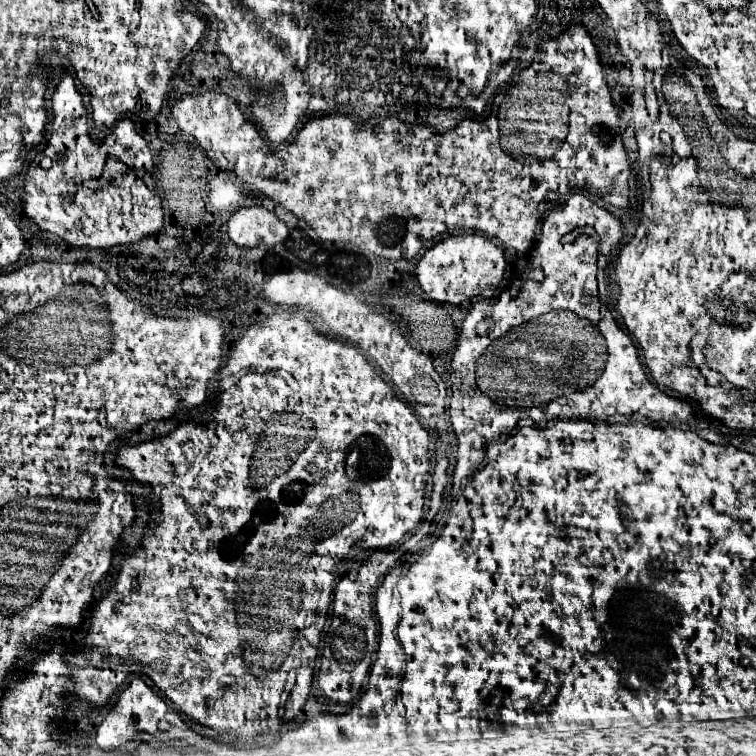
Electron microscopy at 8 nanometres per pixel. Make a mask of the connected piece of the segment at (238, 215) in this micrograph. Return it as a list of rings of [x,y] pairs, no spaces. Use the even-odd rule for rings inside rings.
[[[246,206],[246,208],[240,208],[228,220],[228,236],[230,236],[230,240],[236,246],[259,246],[260,244],[264,244],[268,247],[274,247],[286,241],[288,232],[290,232],[288,226],[282,220],[278,220],[264,206]]]

